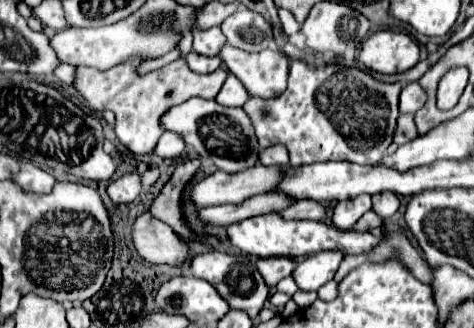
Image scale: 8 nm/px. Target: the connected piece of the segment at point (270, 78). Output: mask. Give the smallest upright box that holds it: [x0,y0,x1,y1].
[219,43,289,99]

